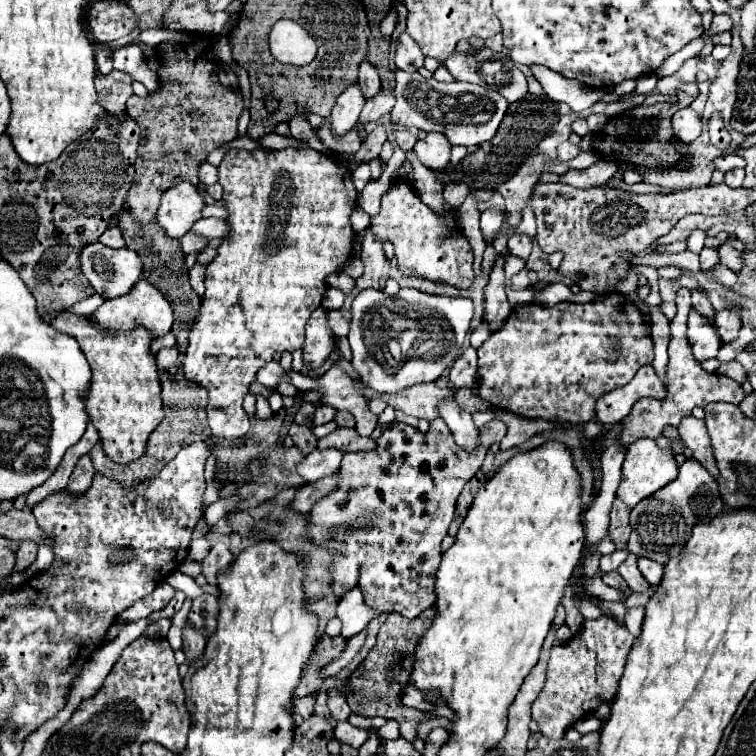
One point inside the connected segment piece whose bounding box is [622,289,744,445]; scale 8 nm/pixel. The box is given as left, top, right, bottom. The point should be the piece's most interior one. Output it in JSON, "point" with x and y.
{"point":[689,386]}

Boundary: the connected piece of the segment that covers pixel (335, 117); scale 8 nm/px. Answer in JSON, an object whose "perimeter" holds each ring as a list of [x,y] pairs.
{"perimeter":[[[358,83],[348,85],[348,89],[338,97],[338,101],[332,109],[332,115],[330,115],[332,131],[342,135],[348,129],[352,129],[358,121],[358,115],[362,111],[362,107],[364,107],[364,95],[362,95]]]}

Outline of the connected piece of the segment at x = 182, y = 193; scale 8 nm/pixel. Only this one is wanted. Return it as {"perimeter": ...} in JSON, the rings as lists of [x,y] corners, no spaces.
{"perimeter":[[[178,183],[176,187],[164,191],[156,221],[160,227],[164,227],[168,237],[180,239],[190,231],[192,223],[202,217],[202,207],[204,201],[198,189],[192,183]]]}

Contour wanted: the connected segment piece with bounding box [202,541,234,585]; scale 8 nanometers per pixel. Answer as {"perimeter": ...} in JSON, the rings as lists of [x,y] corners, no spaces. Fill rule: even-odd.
{"perimeter":[[[222,541],[214,543],[212,549],[210,549],[210,553],[206,555],[206,559],[202,561],[202,575],[206,577],[206,581],[208,581],[210,585],[216,585],[216,573],[218,573],[220,569],[228,567],[228,565],[232,563],[232,559],[234,559],[234,557],[232,557],[230,549],[228,549]]]}

